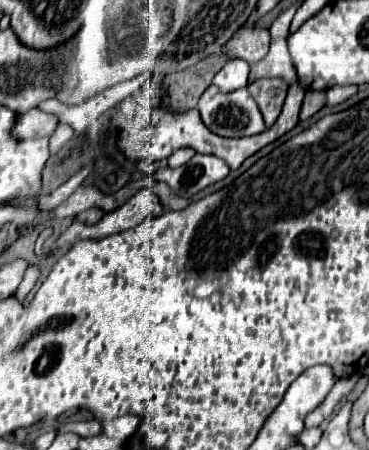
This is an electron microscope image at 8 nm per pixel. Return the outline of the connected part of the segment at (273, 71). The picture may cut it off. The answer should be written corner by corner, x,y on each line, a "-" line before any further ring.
285,38
272,39
267,59
261,59
257,65
250,67
248,82
251,83
259,77
277,77
283,79
287,85
293,85
297,81
295,69
291,65
291,57
287,53

